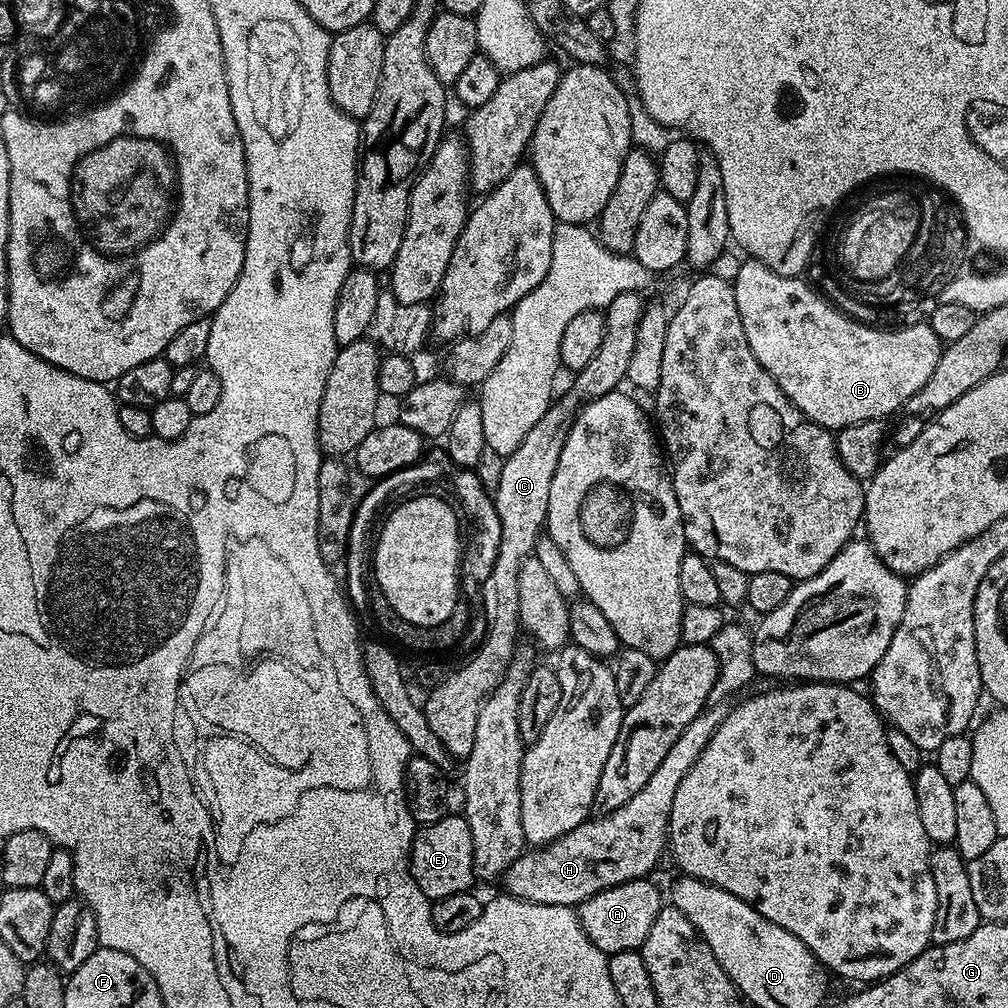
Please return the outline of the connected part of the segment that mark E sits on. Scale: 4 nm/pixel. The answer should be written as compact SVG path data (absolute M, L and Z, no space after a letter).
M445 814L438 822L423 825L412 839L412 855L408 857L408 865L414 882L418 882L418 890L422 890L429 901L469 891L476 876L474 842L470 838L470 826L463 815Z

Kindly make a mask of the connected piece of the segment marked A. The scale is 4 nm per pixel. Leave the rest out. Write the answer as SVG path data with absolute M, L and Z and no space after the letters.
M651 879L631 880L613 888L603 888L598 894L586 898L578 906L578 917L582 930L598 946L598 950L607 952L634 952L646 942L654 918L658 918L662 901L660 892L652 885Z

